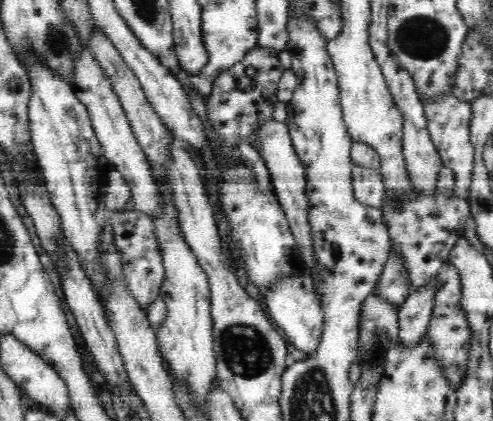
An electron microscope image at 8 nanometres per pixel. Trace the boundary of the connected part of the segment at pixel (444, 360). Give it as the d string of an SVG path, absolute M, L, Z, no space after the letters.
M446 262L437 272L436 277L440 282L437 286L437 294L434 296L433 318L430 320L425 336L436 346L436 359L444 365L445 375L452 381L454 391L457 392L466 372L472 333L466 320L465 310L460 304L461 280L458 269Z

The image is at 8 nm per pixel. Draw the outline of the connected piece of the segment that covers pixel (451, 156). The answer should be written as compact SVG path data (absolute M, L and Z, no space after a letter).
M440 94L436 98L421 98L427 118L427 129L429 130L434 147L442 159L444 167L454 171L456 175L456 186L452 197L467 199L471 186L471 172L474 164L474 147L470 142L470 120L473 119L472 105L460 101L453 95Z

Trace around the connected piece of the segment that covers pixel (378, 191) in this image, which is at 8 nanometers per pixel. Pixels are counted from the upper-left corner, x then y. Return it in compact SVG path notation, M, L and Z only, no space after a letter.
M353 164L351 179L354 196L364 206L382 209L385 198L385 186L380 169L364 168Z

